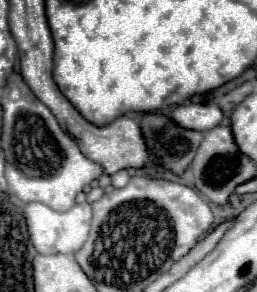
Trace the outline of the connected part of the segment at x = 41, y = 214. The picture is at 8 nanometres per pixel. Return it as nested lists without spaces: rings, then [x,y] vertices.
[[[29,202],[23,208],[23,216],[25,216],[33,246],[39,254],[59,254],[59,252],[61,254],[73,254],[87,240],[89,224],[91,224],[91,206],[87,202],[83,202],[83,204],[75,204],[67,212],[55,212],[41,202]]]

